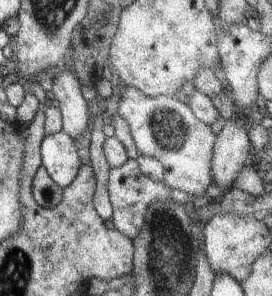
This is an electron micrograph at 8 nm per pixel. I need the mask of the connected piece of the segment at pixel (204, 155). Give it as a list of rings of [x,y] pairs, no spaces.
[[[120,80],[112,82],[115,90],[121,91],[118,112],[128,123],[138,152],[160,161],[164,169],[163,183],[168,188],[179,189],[193,198],[203,197],[213,183],[212,163],[217,136],[211,127],[199,121],[177,96],[161,94],[152,98],[134,87],[125,86]]]

